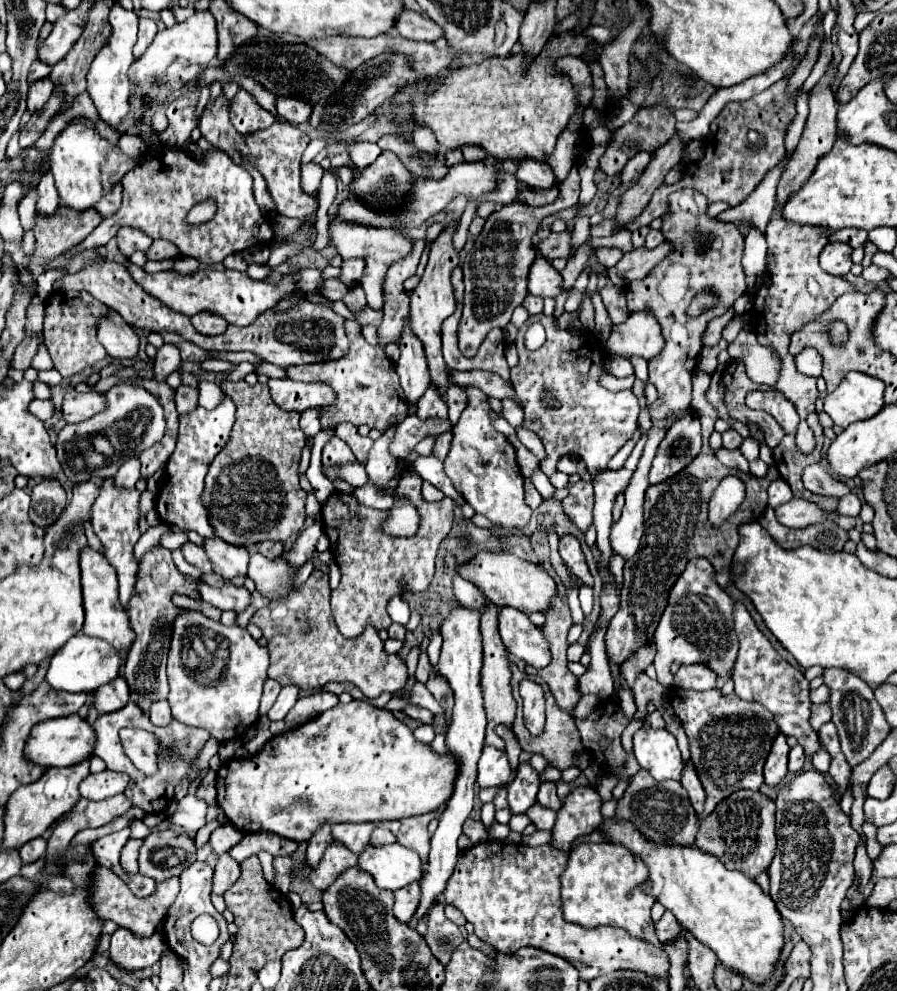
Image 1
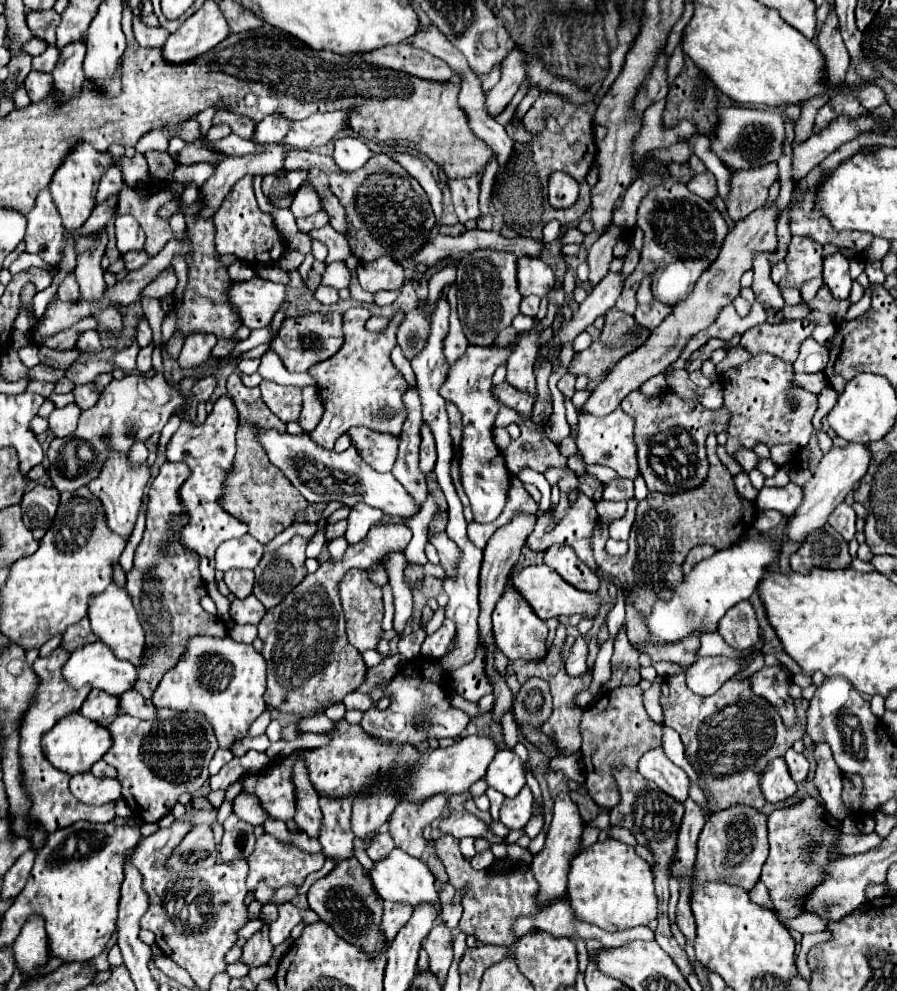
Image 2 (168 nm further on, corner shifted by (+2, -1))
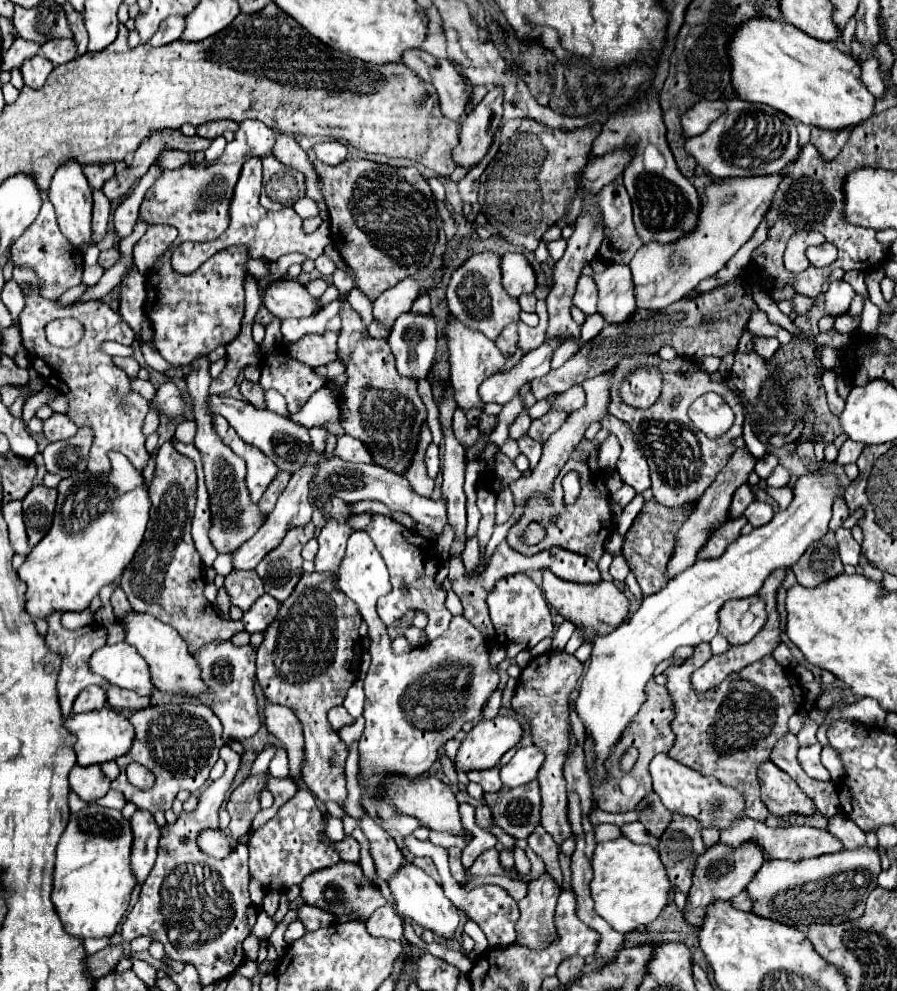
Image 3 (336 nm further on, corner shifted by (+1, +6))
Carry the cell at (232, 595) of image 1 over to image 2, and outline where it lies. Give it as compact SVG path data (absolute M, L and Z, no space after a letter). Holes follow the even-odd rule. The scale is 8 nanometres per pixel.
M249 595L249 599L235 599L231 603L231 617L237 625L245 625L245 623L259 625L265 611L267 609L255 595Z

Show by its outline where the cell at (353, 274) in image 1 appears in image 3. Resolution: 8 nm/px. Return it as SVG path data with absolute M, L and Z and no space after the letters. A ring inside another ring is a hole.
M336 268L336 272L334 272L334 286L340 290L340 294L344 294L344 292L348 292L352 286L354 286L354 282L350 280L350 276L346 274L346 270L342 270L342 268Z

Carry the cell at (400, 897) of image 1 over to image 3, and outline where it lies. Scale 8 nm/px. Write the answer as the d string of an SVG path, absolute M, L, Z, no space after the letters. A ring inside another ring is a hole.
M384 904L382 908L378 908L368 920L366 920L366 928L372 936L380 936L380 938L390 938L390 940L402 940L402 932L404 932L404 920L396 914L392 904Z

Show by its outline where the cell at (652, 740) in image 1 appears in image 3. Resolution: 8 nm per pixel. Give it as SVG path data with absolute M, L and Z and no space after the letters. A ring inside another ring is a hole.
M668 754L654 756L654 760L650 762L650 774L652 774L654 792L660 796L660 800L666 804L668 810L680 812L686 816L694 816L702 826L710 826L714 822L718 826L718 830L724 830L734 816L744 814L742 812L744 800L734 788L720 784L712 776L702 776L700 772L696 772L684 764L678 764Z

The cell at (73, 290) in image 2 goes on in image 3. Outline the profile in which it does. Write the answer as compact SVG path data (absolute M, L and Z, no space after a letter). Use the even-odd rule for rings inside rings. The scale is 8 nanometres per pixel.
M44 200L38 218L26 228L26 232L12 244L12 260L16 266L32 266L38 276L42 278L42 296L46 298L58 298L72 286L78 286L82 282L82 270L84 270L84 258L78 248L74 248L66 236L62 236L56 216L54 216L54 206L50 200Z

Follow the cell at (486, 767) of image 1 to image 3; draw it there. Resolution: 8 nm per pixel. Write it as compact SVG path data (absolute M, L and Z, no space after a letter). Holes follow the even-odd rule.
M528 746L528 748L518 748L514 758L506 764L500 766L500 780L506 788L516 788L532 782L536 778L536 772L540 770L544 762L544 752L538 746Z

